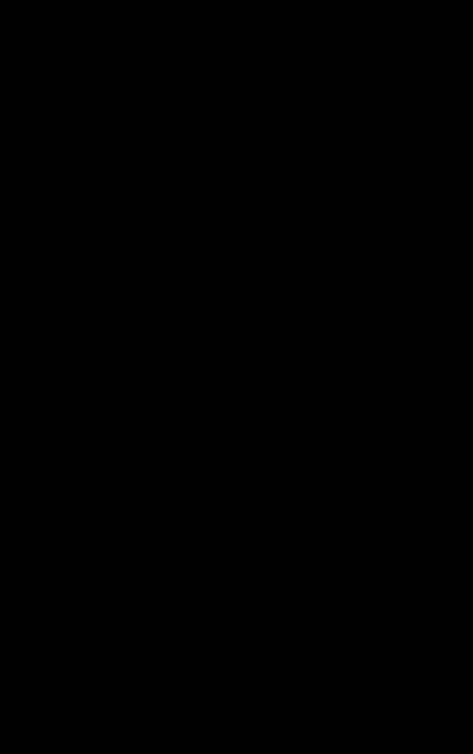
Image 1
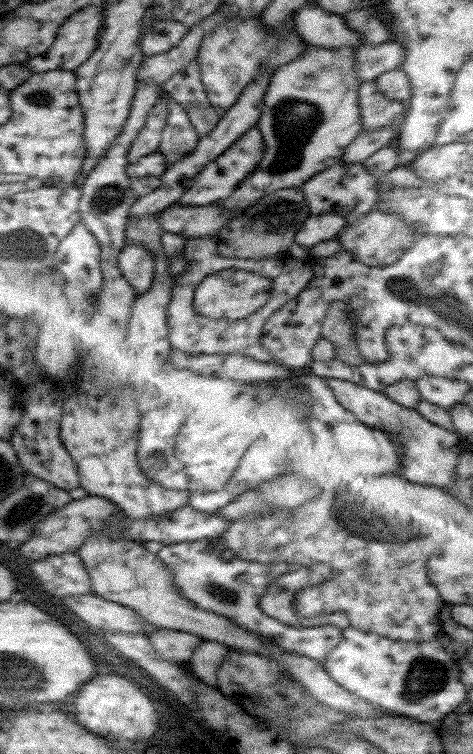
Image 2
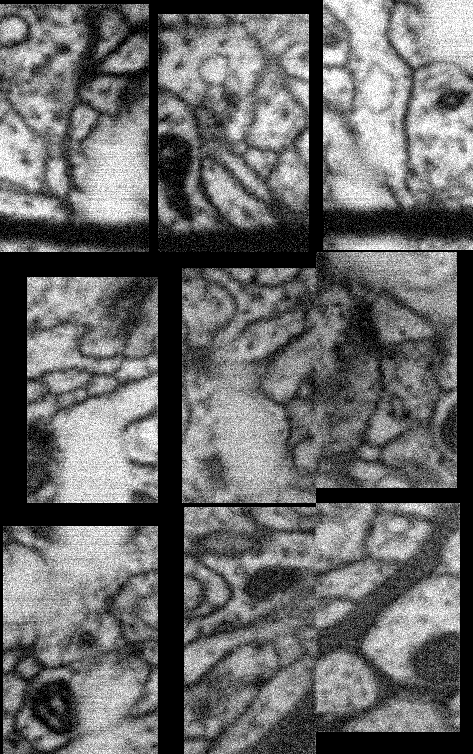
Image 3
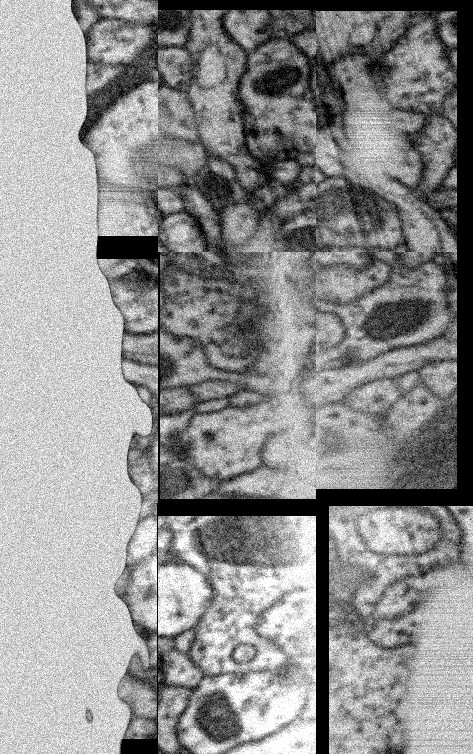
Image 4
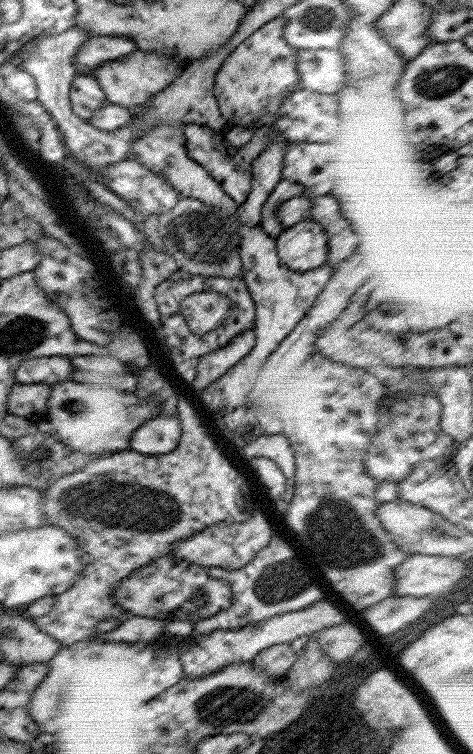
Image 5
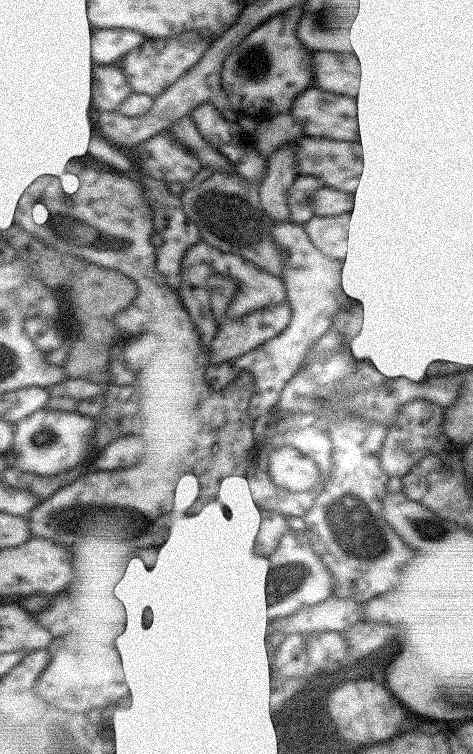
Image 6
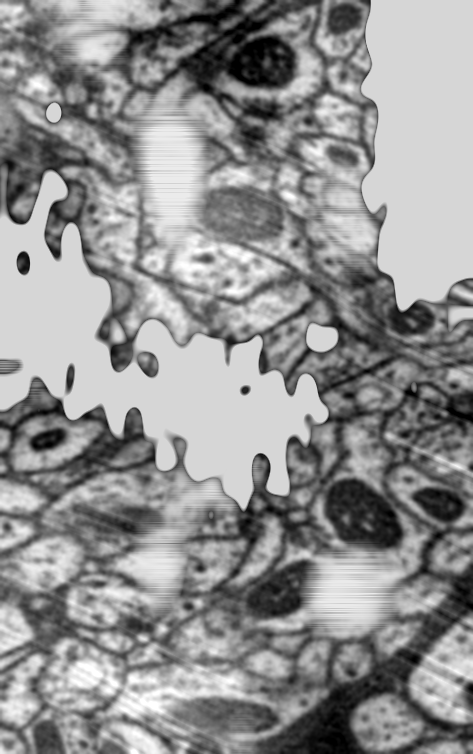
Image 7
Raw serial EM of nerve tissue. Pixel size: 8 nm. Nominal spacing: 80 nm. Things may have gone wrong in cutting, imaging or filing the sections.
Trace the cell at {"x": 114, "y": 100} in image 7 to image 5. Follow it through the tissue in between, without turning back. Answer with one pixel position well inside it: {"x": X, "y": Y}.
{"x": 86, "y": 95}

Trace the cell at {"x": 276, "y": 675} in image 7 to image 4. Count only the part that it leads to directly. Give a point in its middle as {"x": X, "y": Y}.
{"x": 375, "y": 397}

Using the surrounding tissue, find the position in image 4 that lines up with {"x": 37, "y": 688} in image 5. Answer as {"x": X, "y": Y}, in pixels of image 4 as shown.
{"x": 191, "y": 710}

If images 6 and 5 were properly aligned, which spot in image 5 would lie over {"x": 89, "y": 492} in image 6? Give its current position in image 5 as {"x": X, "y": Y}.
{"x": 125, "y": 473}

